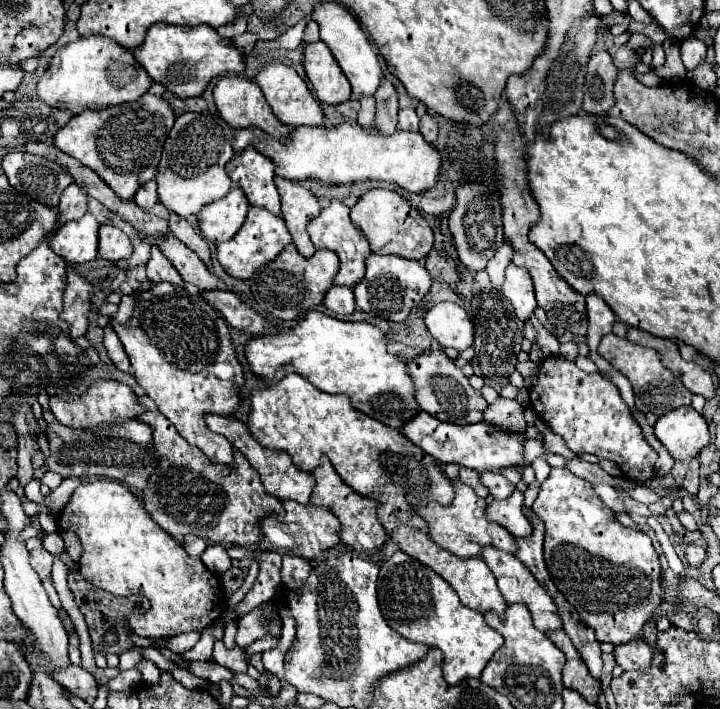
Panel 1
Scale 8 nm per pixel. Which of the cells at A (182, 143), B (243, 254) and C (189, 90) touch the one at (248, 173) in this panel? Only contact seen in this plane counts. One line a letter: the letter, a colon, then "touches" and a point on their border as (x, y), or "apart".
A: touches (225, 170)
B: touches (265, 209)
C: apart

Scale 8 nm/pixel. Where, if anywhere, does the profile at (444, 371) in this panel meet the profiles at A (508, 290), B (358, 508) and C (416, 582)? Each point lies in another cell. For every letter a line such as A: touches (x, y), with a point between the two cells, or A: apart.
A: apart
B: apart
C: apart

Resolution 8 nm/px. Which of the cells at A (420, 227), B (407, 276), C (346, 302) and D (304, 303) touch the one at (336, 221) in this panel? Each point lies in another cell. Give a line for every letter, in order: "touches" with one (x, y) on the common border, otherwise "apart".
A: touches (361, 231)
B: touches (364, 270)
C: touches (343, 285)
D: touches (338, 260)

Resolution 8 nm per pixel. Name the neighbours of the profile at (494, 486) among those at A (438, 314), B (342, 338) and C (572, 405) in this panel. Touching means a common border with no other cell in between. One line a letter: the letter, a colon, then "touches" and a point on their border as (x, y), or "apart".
A: apart
B: apart
C: apart

